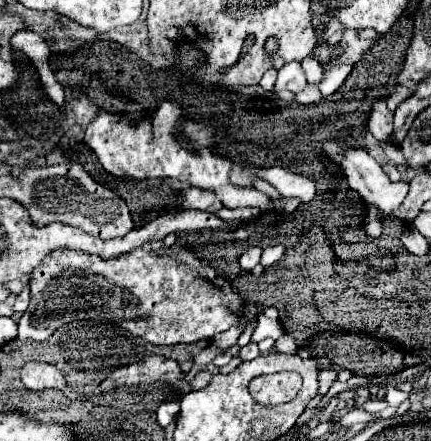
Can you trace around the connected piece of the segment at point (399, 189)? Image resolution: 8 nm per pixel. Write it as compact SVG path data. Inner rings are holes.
M342 149L342 151L344 157L340 167L348 177L350 187L356 189L366 203L378 205L382 213L394 213L408 193L408 183L406 181L392 183L384 175L380 163L364 149Z

